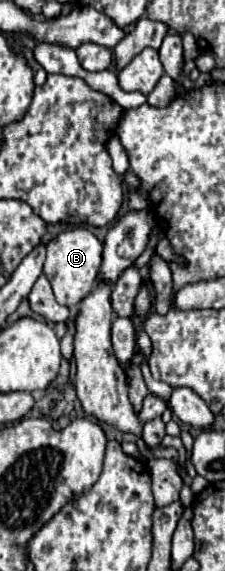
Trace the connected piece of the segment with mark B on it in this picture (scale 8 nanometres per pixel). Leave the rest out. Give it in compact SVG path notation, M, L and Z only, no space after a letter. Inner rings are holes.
M84 227L68 229L58 233L46 247L46 261L44 261L44 275L48 277L56 301L66 307L76 307L92 289L100 271L102 263L102 249L104 245Z

